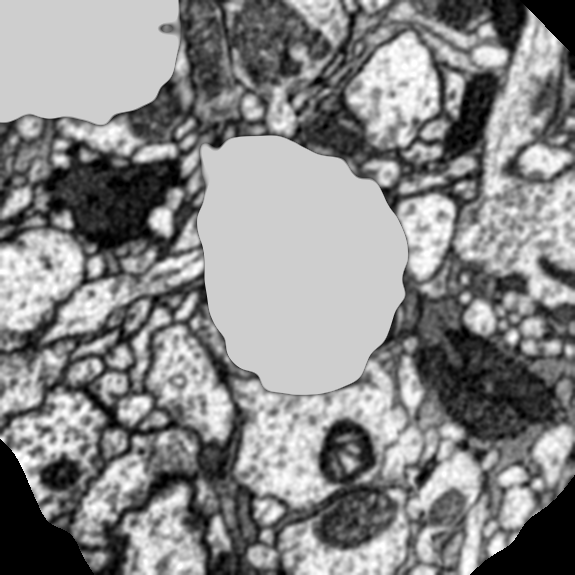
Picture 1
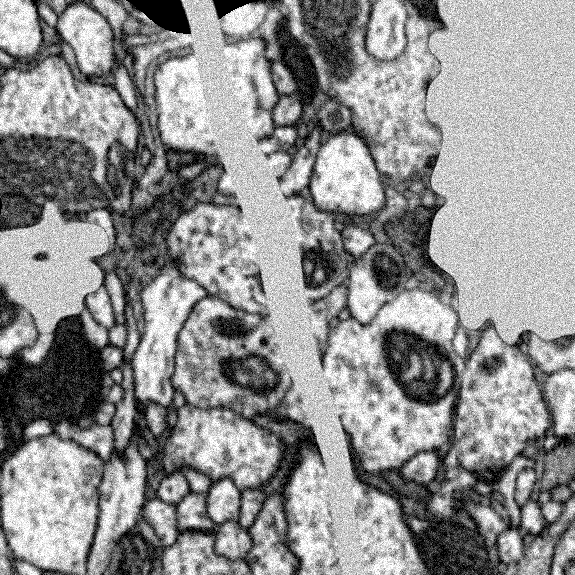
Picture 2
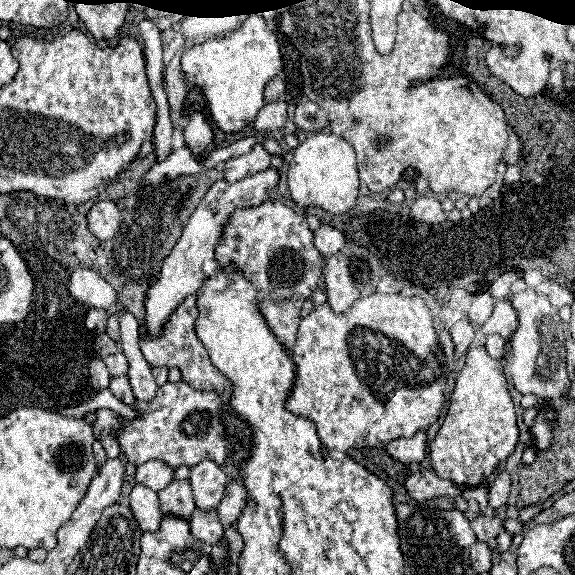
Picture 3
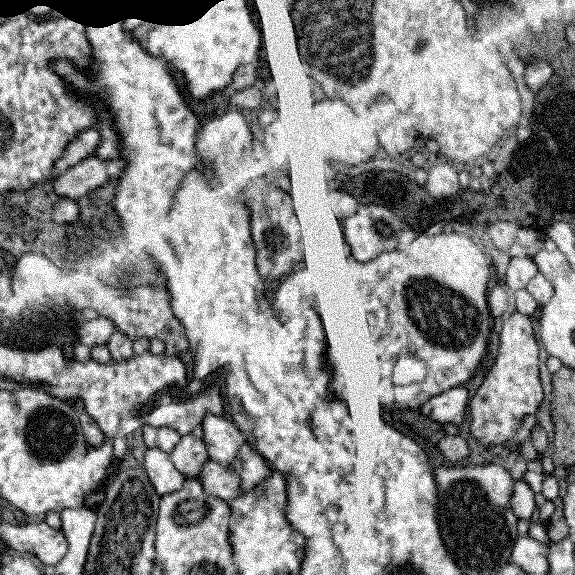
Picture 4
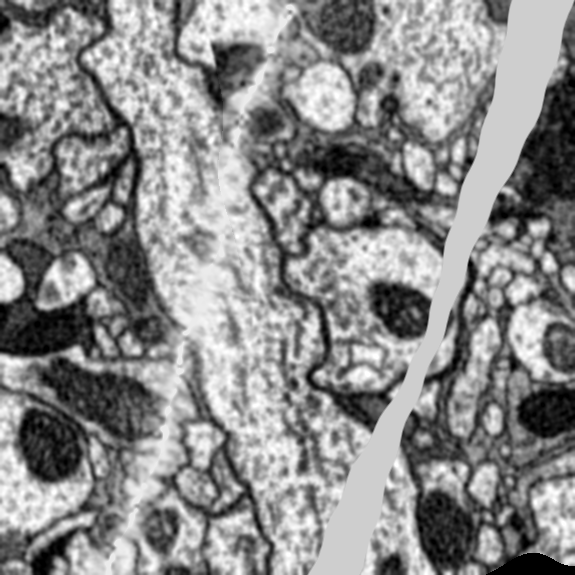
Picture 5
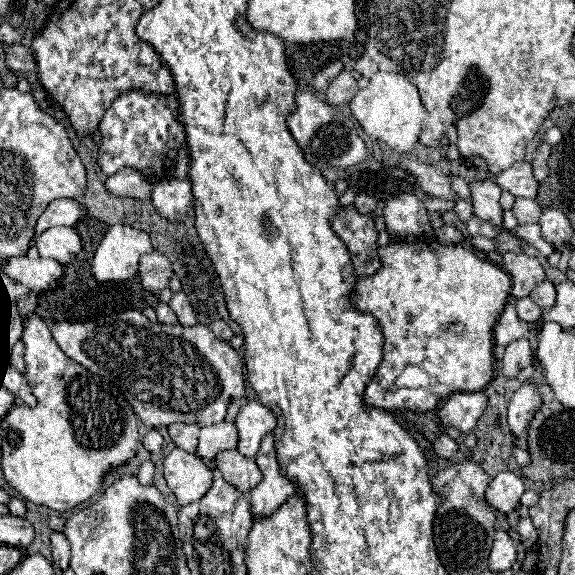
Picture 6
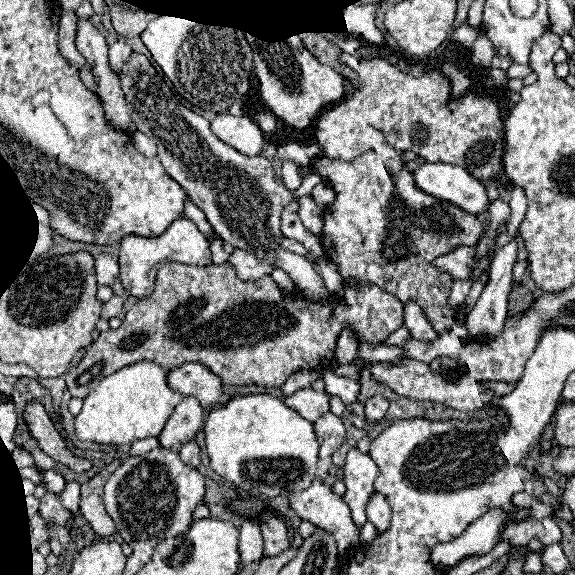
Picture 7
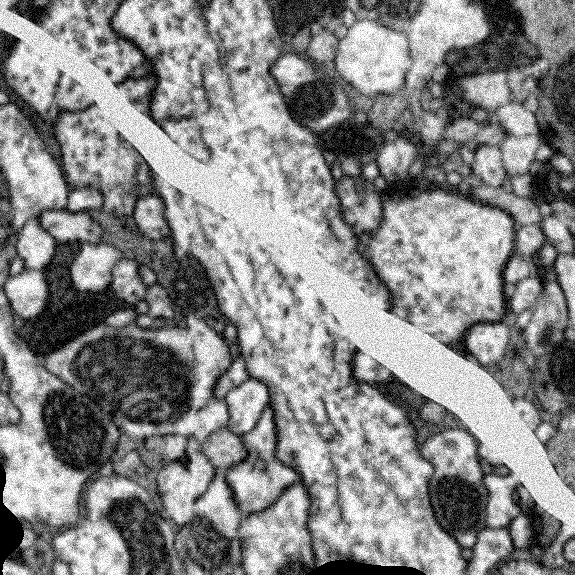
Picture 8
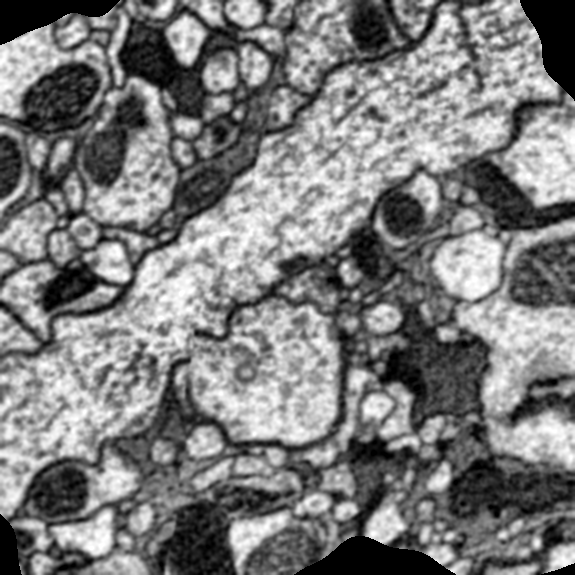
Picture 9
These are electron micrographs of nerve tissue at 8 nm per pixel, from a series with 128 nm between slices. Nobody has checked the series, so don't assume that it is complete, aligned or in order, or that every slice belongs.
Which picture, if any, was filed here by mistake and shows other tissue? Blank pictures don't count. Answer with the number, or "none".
7

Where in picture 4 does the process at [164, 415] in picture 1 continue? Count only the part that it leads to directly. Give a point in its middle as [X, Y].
[253, 468]

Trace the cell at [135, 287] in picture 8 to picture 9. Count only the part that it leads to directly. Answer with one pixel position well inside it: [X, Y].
[218, 106]

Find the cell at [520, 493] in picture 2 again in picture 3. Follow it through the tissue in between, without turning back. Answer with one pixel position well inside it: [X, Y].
[498, 493]

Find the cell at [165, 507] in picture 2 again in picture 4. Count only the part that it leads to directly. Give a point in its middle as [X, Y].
[162, 472]

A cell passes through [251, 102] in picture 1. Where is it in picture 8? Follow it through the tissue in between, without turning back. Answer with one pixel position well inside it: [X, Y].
[150, 212]

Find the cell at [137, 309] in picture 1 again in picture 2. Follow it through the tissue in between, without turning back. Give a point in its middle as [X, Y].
[156, 416]

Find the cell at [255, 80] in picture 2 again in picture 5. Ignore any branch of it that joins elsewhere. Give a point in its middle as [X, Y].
[229, 3]

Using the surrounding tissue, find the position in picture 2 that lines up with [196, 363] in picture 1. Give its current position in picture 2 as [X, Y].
[232, 431]

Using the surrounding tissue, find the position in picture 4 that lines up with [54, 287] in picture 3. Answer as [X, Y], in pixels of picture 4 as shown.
[9, 275]

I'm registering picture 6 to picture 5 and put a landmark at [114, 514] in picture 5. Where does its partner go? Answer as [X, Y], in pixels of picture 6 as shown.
[159, 482]

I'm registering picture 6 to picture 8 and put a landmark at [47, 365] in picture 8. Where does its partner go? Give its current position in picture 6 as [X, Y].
[67, 344]

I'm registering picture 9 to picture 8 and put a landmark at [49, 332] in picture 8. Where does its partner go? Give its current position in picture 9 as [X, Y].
[155, 54]

